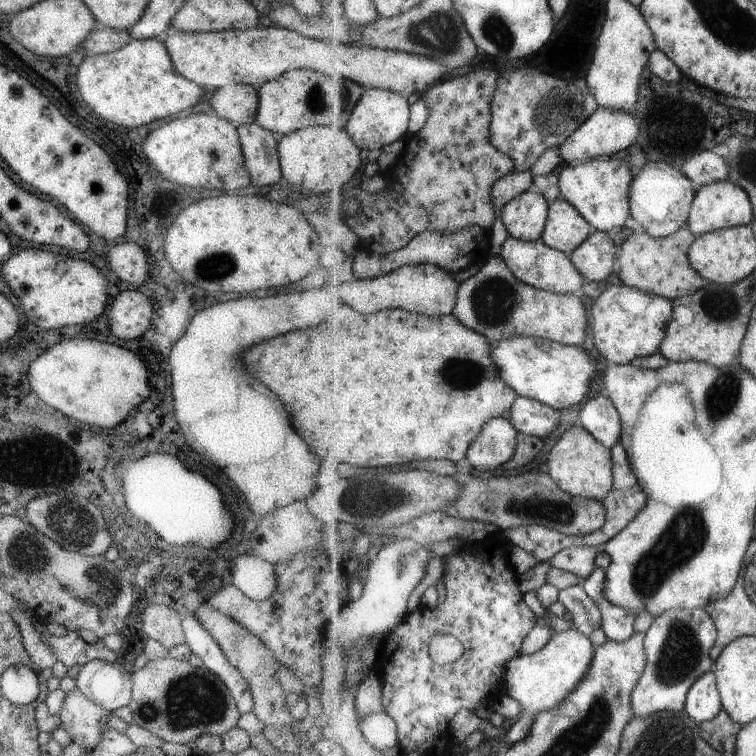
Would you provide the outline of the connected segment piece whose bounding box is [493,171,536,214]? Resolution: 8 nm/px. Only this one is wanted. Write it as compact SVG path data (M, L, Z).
M514 171L500 178L493 186L493 200L498 212L501 214L512 200L532 189L536 189L536 184L530 171Z

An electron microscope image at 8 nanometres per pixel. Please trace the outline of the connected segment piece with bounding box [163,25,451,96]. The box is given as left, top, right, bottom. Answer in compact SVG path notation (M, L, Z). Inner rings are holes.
M274 25L207 33L184 32L172 26L167 29L168 36L163 43L176 70L205 89L218 90L231 83L259 88L286 71L310 69L326 76L341 76L356 81L368 89L383 88L409 96L414 92L428 92L428 86L436 84L442 76L446 76L446 72L451 71L442 61L429 56L370 45L326 42ZM254 40L264 46L256 50L252 46Z

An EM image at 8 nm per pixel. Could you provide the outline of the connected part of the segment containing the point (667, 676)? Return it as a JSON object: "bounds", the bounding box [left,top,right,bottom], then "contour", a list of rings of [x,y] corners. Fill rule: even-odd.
{"bounds":[634,607,719,719],"contour":[[[707,607],[699,609],[672,609],[657,617],[646,640],[649,666],[634,689],[634,719],[662,711],[684,711],[692,687],[715,668],[712,651],[719,637],[717,621]]]}

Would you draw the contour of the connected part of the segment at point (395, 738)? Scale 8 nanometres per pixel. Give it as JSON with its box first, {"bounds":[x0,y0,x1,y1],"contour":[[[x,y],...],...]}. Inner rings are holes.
{"bounds":[360,711,400,750],"contour":[[[388,711],[369,714],[360,722],[367,739],[378,750],[400,745],[397,720]]]}

